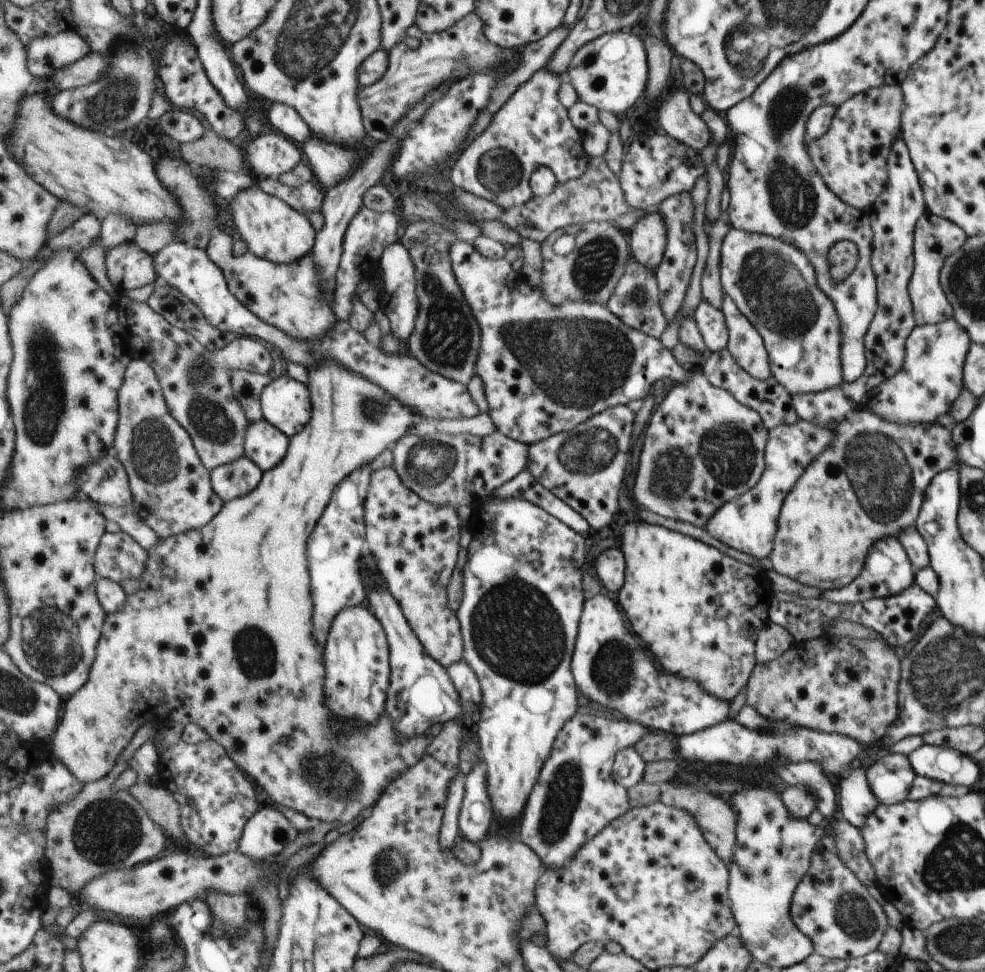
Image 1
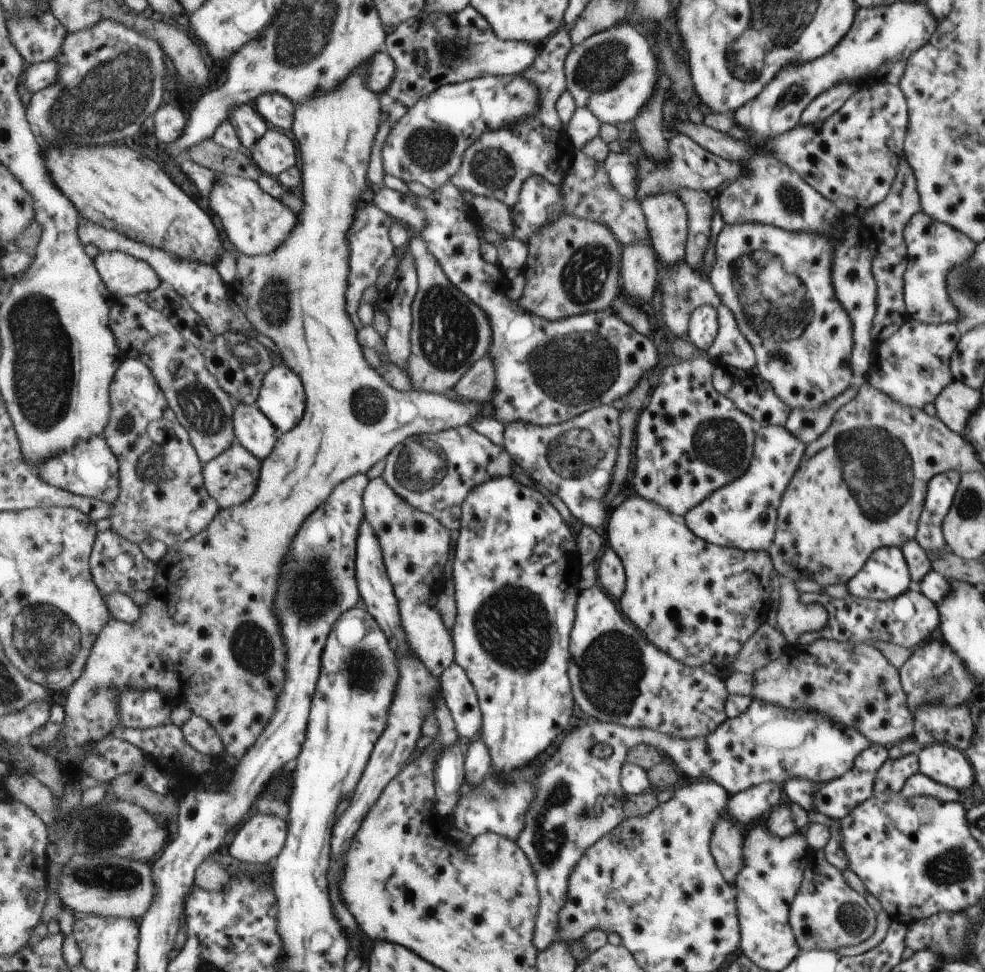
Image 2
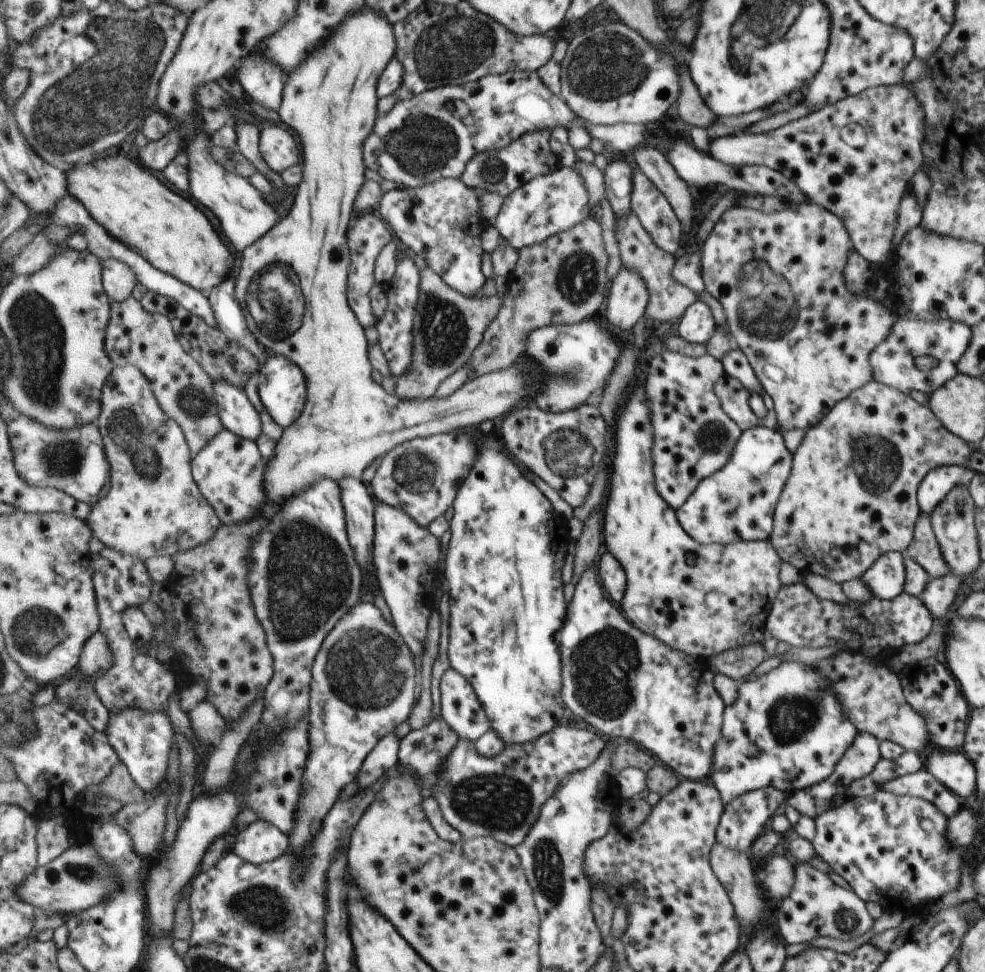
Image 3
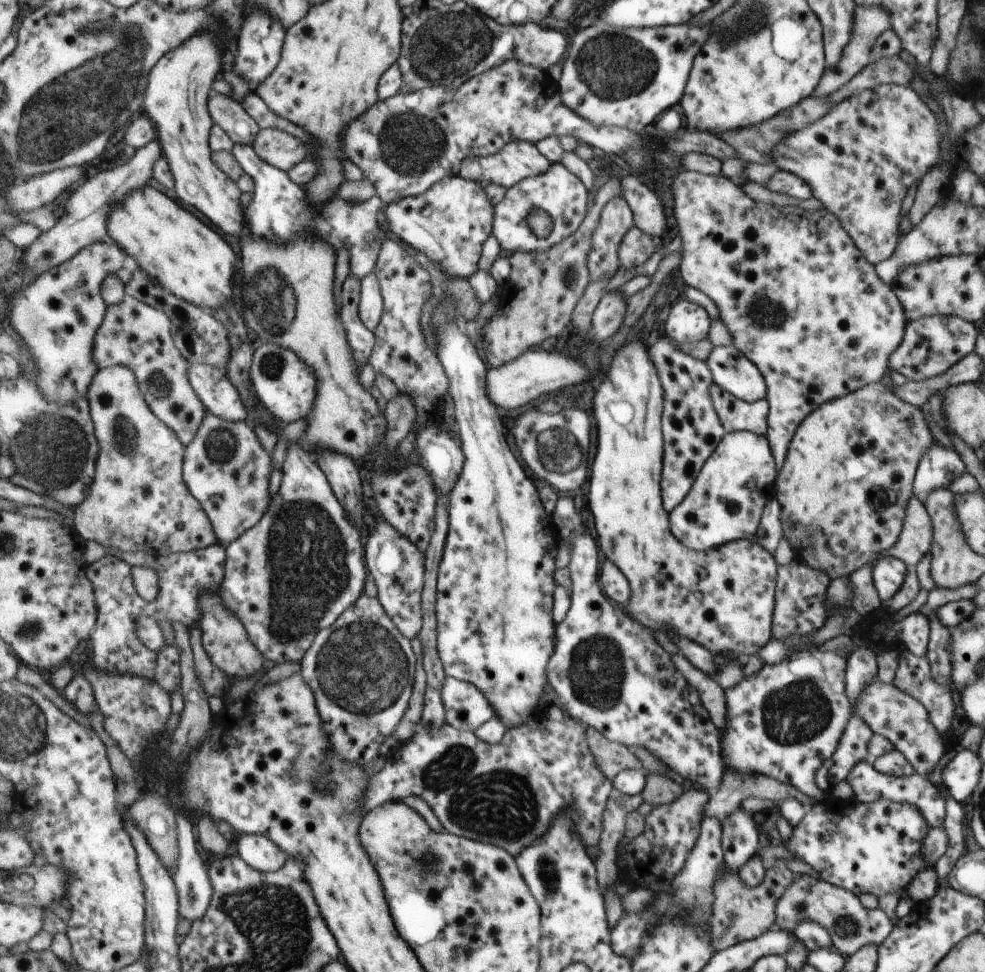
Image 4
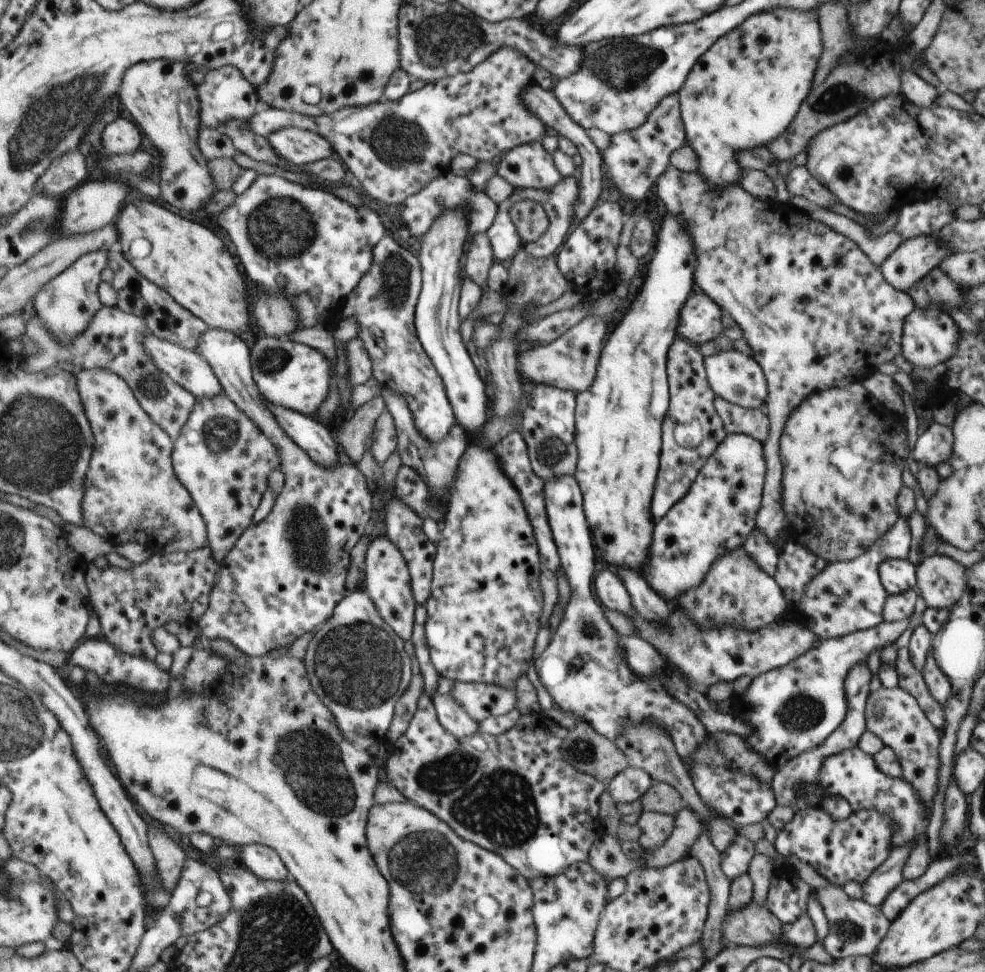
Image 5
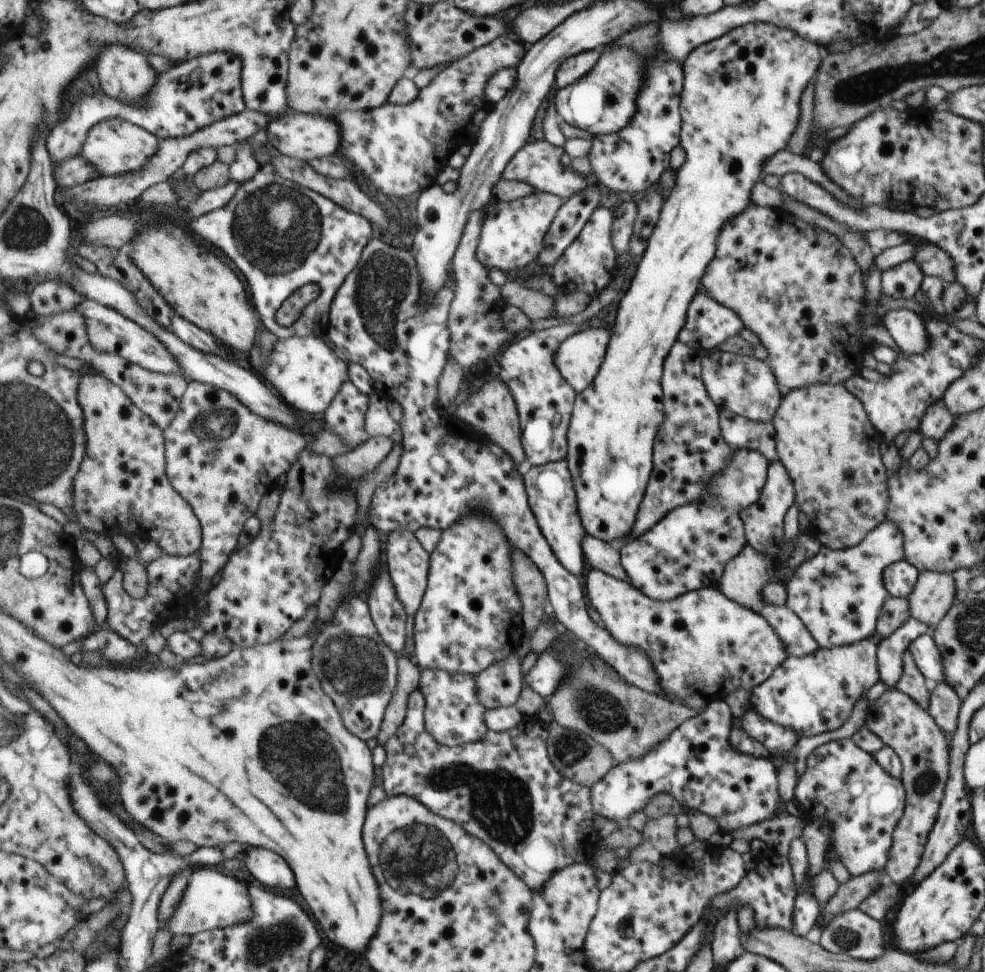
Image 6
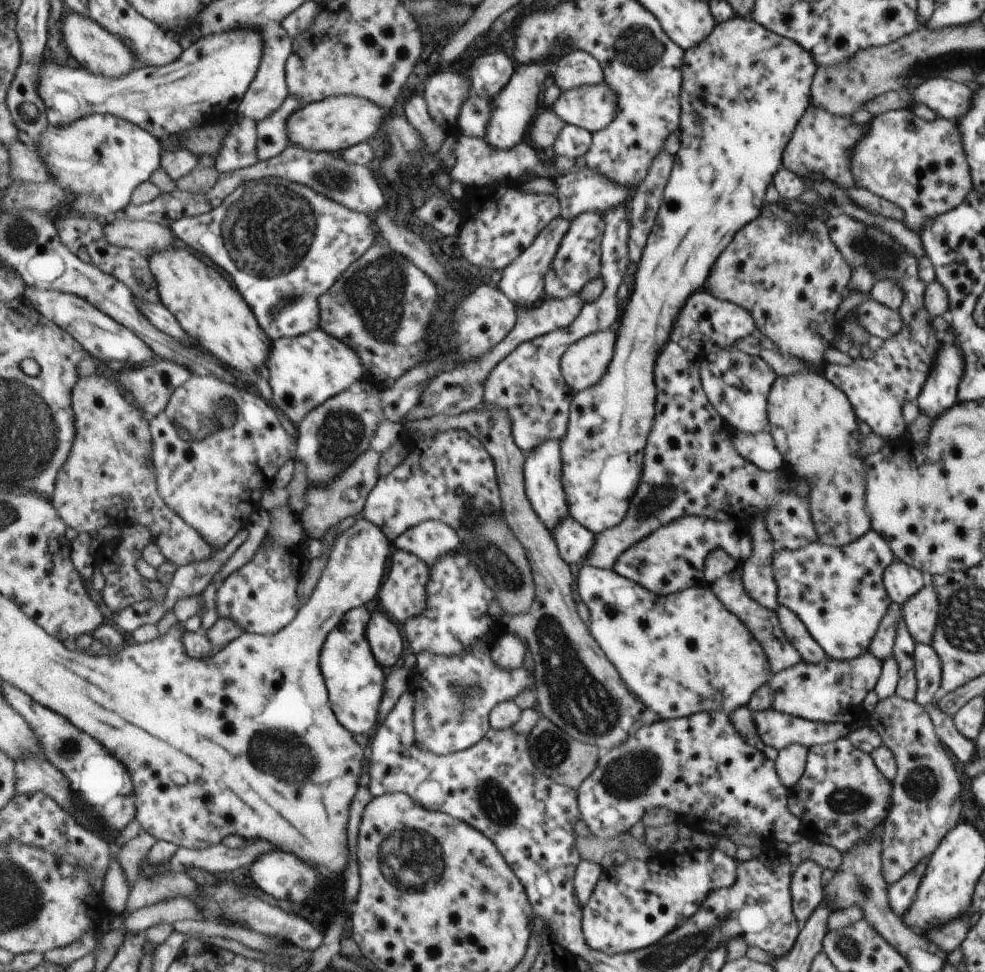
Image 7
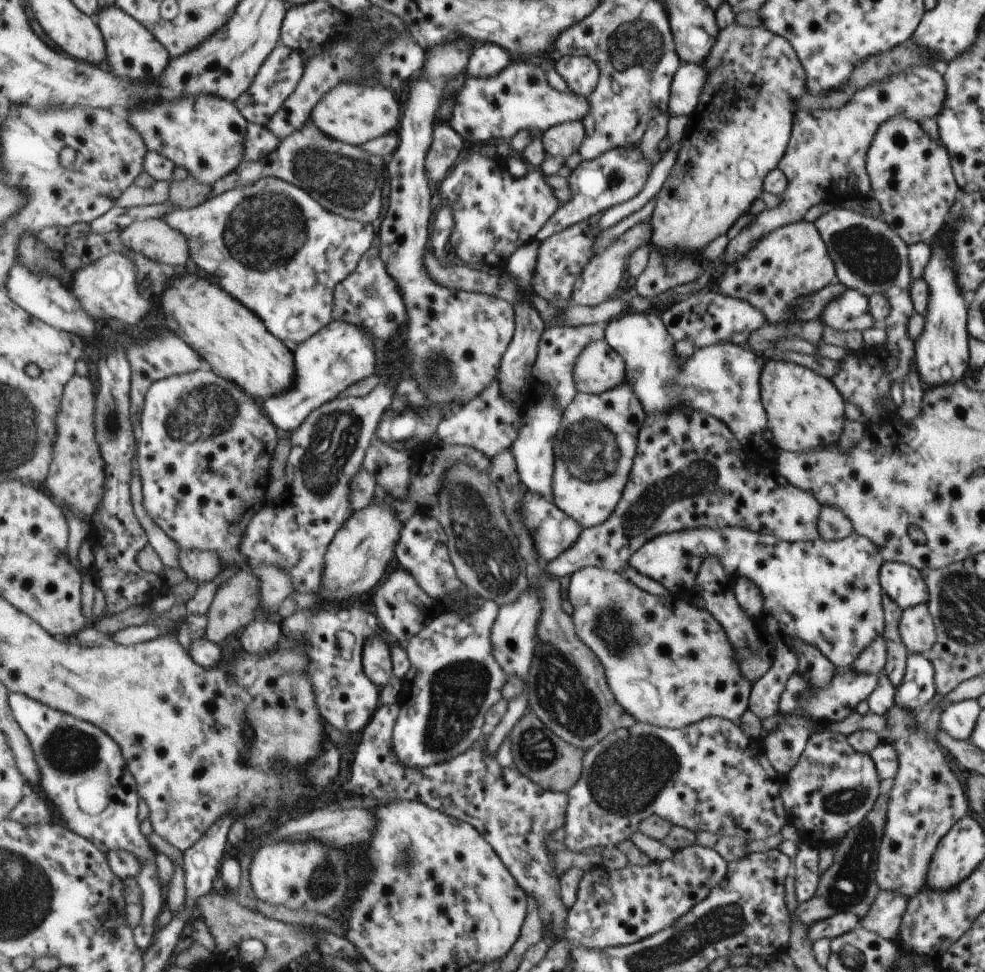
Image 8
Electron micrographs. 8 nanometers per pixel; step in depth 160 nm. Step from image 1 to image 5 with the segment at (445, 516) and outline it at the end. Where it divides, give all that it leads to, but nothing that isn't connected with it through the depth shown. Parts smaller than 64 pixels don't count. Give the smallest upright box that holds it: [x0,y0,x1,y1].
[364,535,418,642]

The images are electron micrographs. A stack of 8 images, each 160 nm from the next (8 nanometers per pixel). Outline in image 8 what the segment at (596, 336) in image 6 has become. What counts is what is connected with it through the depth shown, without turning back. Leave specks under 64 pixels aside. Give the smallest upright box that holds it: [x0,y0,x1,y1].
[574,339,623,393]

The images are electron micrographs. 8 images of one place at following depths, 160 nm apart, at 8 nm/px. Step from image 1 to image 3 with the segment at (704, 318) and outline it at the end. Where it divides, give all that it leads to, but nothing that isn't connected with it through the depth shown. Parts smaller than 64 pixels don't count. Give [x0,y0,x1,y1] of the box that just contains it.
[674,301,717,344]

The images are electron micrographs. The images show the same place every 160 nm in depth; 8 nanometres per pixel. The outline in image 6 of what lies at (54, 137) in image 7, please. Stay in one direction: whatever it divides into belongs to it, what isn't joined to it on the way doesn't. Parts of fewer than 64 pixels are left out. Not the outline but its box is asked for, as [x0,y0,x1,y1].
[81,118,160,176]

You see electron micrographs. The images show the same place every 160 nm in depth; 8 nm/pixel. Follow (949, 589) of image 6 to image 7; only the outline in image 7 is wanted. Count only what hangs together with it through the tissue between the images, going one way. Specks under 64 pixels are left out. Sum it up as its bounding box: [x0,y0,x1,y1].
[902,581,938,644]

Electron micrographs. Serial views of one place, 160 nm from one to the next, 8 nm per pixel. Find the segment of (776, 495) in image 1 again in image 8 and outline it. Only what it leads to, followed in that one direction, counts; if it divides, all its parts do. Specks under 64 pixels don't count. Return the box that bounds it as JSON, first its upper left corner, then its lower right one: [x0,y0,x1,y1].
[627,527,885,720]

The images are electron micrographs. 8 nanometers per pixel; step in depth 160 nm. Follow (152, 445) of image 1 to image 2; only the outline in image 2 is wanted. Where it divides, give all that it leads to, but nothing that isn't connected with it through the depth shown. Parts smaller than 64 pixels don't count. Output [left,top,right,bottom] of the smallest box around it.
[103,358,222,546]

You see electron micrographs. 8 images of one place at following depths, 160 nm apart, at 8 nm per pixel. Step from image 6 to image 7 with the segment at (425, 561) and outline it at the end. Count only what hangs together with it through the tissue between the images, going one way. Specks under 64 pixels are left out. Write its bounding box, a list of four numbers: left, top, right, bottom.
[378,549,430,626]

